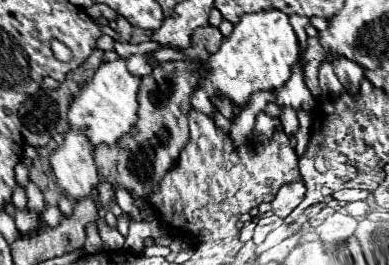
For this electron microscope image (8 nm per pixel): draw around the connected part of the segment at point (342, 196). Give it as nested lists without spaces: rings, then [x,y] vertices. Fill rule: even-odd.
[[[339,190],[333,194],[339,202],[351,202],[351,200],[367,200],[369,192],[367,190]]]

